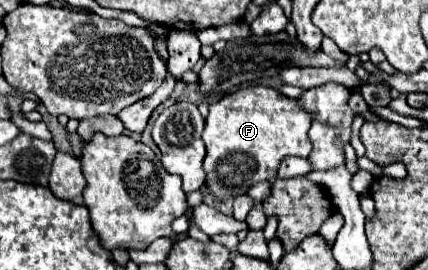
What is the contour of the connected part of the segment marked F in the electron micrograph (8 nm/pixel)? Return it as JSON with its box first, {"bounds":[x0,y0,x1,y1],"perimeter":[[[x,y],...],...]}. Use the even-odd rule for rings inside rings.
{"bounds":[203,85,311,199],"perimeter":[[[257,85],[227,93],[211,105],[205,119],[203,141],[207,157],[203,169],[207,175],[207,189],[217,199],[245,195],[255,183],[273,179],[283,157],[295,155],[307,159],[311,153],[311,143],[307,139],[309,127],[311,115],[303,111],[295,99],[271,87]]]}

